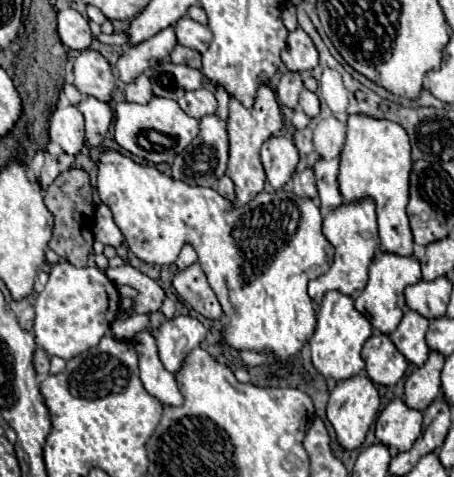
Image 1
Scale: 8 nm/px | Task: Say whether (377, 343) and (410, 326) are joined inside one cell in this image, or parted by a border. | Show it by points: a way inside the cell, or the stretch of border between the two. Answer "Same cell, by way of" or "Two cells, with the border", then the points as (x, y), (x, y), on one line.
Two cells, with the border (389, 335), (392, 344), (396, 346), (396, 350), (400, 352), (400, 354), (404, 356), (404, 358), (407, 360), (407, 363), (409, 363)

